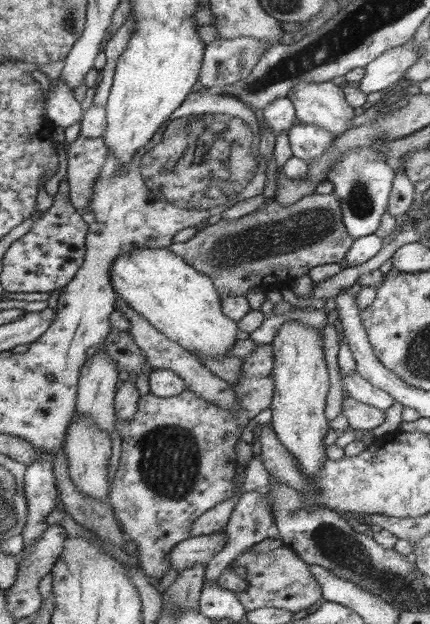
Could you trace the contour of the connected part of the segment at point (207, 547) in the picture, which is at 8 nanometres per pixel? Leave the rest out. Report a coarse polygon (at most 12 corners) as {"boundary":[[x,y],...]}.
{"boundary":[[226,533],[191,536],[170,554],[172,569],[207,566]]}

